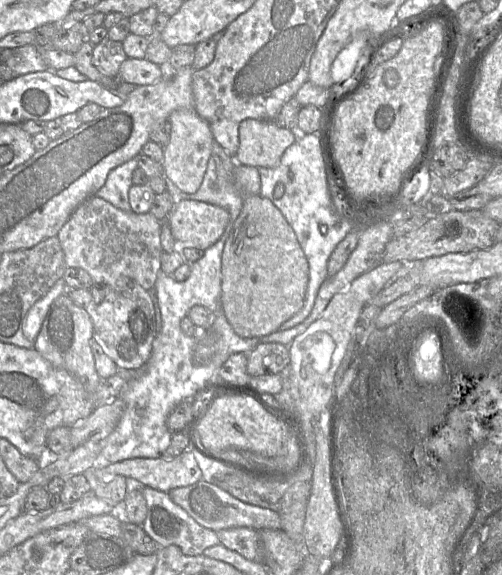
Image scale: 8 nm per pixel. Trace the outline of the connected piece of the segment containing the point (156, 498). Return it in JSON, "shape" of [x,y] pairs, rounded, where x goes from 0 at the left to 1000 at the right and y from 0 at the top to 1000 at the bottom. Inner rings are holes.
{"shape":[[[281,845],[291,871],[291,899],[283,910],[289,927],[317,950],[349,948],[371,967],[390,967],[410,953],[434,948],[432,925],[394,911],[365,883],[345,873],[335,856],[317,854],[295,845]]]}

